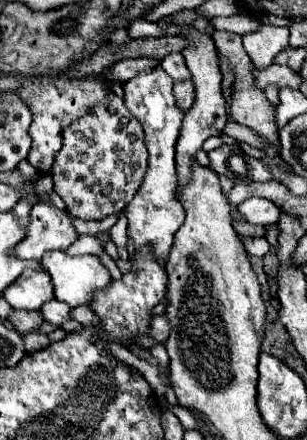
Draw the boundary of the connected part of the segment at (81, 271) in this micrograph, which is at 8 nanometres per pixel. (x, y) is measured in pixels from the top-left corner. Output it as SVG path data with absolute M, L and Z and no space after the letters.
M48 251L42 257L46 265L56 299L68 303L70 307L90 305L94 291L106 287L112 277L104 263L94 255L66 255L64 251Z

